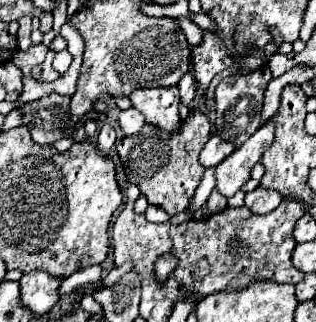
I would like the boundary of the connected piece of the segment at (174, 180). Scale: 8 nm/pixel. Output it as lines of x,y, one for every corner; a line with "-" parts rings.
191,112
187,120
181,122
181,130
175,134
161,132
151,124
145,124
137,136
123,138
117,142
115,150
123,162
125,176
133,182
149,200
149,204
161,206
169,216
187,210
195,188
201,182
205,168
197,162
203,144
211,138
211,120
203,112

